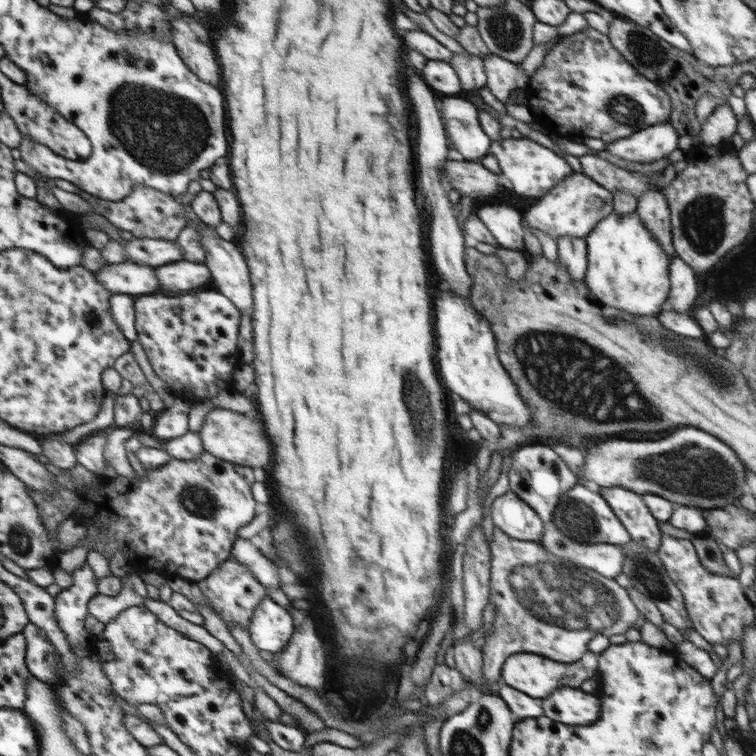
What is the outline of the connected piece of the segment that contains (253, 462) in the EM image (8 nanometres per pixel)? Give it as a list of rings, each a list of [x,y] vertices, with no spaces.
[[[215,408],[204,417],[202,428],[199,432],[203,450],[213,453],[219,459],[230,461],[234,464],[246,465],[250,468],[264,468],[272,462],[272,448],[268,442],[268,433],[264,434],[262,424],[257,417],[246,418],[239,412],[232,411],[230,408]]]

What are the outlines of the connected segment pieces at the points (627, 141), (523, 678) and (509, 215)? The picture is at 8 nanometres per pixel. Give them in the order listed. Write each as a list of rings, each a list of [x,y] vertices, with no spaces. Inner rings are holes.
[[[671,121],[636,131],[632,136],[607,143],[605,151],[626,162],[646,165],[660,160],[678,148],[678,133]]]
[[[586,652],[581,660],[568,664],[549,660],[548,657],[542,657],[540,655],[522,653],[509,657],[502,667],[501,678],[508,686],[524,692],[524,694],[532,698],[543,699],[552,694],[556,688],[562,688],[562,686],[580,688],[580,684],[584,680],[588,680],[588,678],[594,676],[596,666],[599,666],[598,656],[592,652]]]
[[[485,205],[477,213],[478,218],[495,236],[501,250],[526,250],[522,242],[522,216],[509,205]]]

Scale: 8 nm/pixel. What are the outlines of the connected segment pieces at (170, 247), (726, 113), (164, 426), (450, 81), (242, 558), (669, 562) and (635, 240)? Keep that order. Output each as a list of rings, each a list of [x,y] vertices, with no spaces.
[[[134,238],[127,241],[125,249],[128,251],[130,261],[156,267],[184,258],[181,248],[174,240]]]
[[[717,106],[701,126],[699,140],[704,144],[720,144],[730,141],[730,136],[736,133],[736,126],[738,126],[738,120],[731,106]]]
[[[176,398],[174,406],[165,408],[163,414],[158,417],[151,434],[164,442],[186,434],[189,431],[190,409],[191,406],[188,403]]]
[[[429,60],[419,72],[421,78],[438,96],[457,96],[462,93],[460,78],[446,62]]]
[[[238,538],[237,543],[234,544],[233,556],[230,558],[246,565],[254,577],[261,582],[267,593],[270,588],[282,588],[275,562],[269,562],[264,554],[246,538]]]
[[[660,532],[660,547],[658,557],[666,568],[668,575],[676,588],[682,593],[685,607],[693,622],[694,630],[712,645],[728,647],[732,640],[743,640],[744,628],[754,626],[754,604],[746,597],[739,580],[729,576],[710,574],[702,566],[692,542],[673,538]]]
[[[613,210],[585,236],[585,240],[588,244],[585,279],[594,300],[637,316],[654,317],[662,312],[672,290],[669,276],[672,261],[636,211],[625,214]]]

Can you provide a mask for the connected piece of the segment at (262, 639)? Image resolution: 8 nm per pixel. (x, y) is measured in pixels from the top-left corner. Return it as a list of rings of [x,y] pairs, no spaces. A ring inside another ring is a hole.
[[[266,596],[253,612],[248,631],[256,649],[278,654],[285,651],[296,634],[296,623],[289,610]]]

